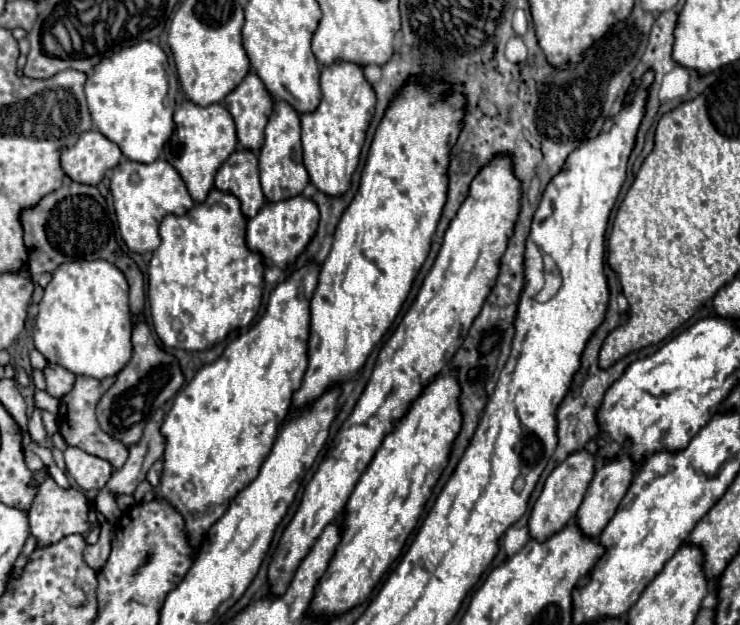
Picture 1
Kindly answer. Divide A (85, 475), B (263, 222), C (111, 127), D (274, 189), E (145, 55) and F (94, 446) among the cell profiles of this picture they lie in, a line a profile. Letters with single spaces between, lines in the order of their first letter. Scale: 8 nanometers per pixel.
A
B
C E
D
F

